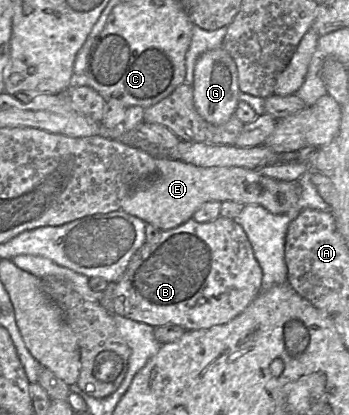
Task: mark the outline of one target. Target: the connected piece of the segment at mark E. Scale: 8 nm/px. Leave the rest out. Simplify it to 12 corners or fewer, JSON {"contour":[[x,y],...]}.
{"contour":[[156,157],[121,210],[160,230],[209,201],[287,213],[297,181]]}

